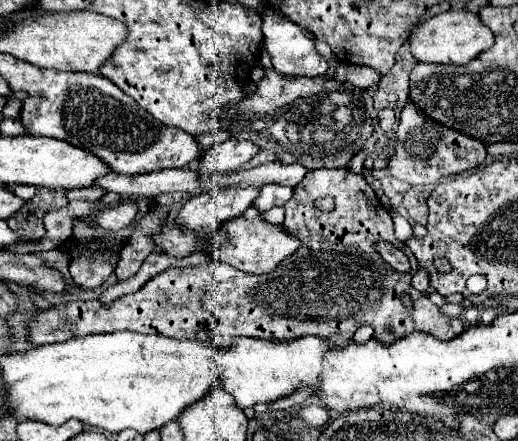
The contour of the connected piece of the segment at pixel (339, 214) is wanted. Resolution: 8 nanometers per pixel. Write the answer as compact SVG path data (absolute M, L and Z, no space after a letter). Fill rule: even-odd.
M311 170L301 184L293 188L293 198L285 204L285 232L289 236L301 240L301 246L297 252L281 262L281 268L277 272L271 272L269 276L253 276L245 274L233 266L211 262L205 266L187 266L187 268L169 268L163 274L149 280L141 290L135 294L121 296L113 300L111 304L103 304L99 298L93 300L69 300L55 304L47 310L41 310L33 314L29 320L29 340L33 346L43 346L51 342L63 342L73 336L89 336L89 334L105 334L105 332L119 332L119 330L131 330L139 334L161 334L177 340L193 340L199 330L209 328L211 330L211 346L215 350L223 350L229 344L233 344L235 336L253 336L261 340L295 340L301 336L321 336L329 340L329 346L341 348L341 342L349 342L357 328L363 324L373 326L375 340L383 344L391 344L399 338L405 338L413 332L425 332L439 340L453 340L463 330L465 324L461 318L449 318L441 312L439 306L435 306L425 294L411 288L413 270L401 276L399 272L393 272L377 252L373 252L373 240L385 240L401 250L407 248L407 244L399 242L393 234L393 220L391 214L383 208L383 204L377 200L371 186L365 182L363 176L353 174L351 170ZM331 196L335 200L333 212L321 212L313 206L317 198ZM407 292L413 300L413 308L405 310L399 296Z

